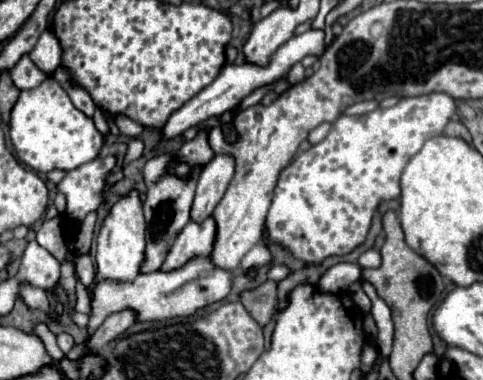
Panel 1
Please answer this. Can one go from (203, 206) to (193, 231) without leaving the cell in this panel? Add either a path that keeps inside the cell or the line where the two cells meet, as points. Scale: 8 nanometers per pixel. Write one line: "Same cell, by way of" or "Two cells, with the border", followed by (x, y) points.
Two cells, with the border (191, 219), (195, 221), (204, 221), (205, 217), (213, 215)

